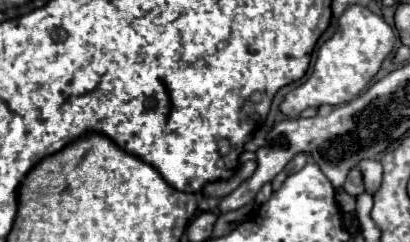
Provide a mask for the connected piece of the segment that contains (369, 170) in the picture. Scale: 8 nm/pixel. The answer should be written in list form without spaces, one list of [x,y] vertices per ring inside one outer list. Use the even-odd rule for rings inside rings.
[[[366,159],[358,164],[362,176],[364,176],[364,184],[366,184],[366,192],[374,194],[382,182],[382,164],[378,160]]]

